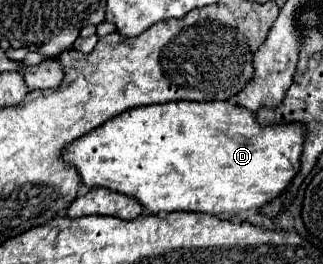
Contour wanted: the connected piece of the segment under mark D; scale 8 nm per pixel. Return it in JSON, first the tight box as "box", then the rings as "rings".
{"box":[64,101,306,215],"rings":[[[168,101],[134,107],[70,143],[68,149],[64,149],[64,157],[78,169],[86,187],[106,187],[132,195],[154,215],[160,211],[200,211],[218,215],[260,209],[280,197],[298,175],[306,127],[300,123],[260,127],[256,115],[252,115],[254,113],[232,101]]]}

